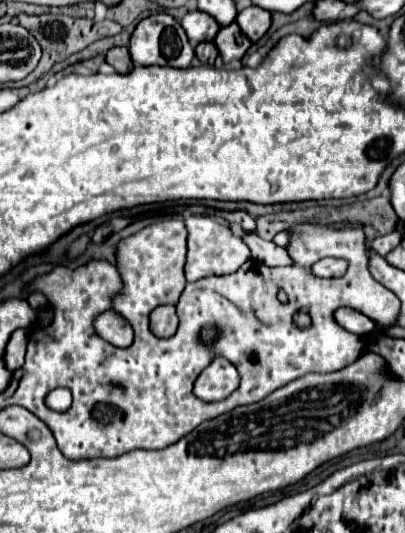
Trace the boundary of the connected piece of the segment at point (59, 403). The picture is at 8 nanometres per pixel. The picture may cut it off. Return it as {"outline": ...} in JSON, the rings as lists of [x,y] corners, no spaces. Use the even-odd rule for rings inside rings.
{"outline":[[[57,387],[45,397],[45,403],[53,411],[67,411],[69,405],[71,405],[71,391],[63,389],[63,387]]]}

